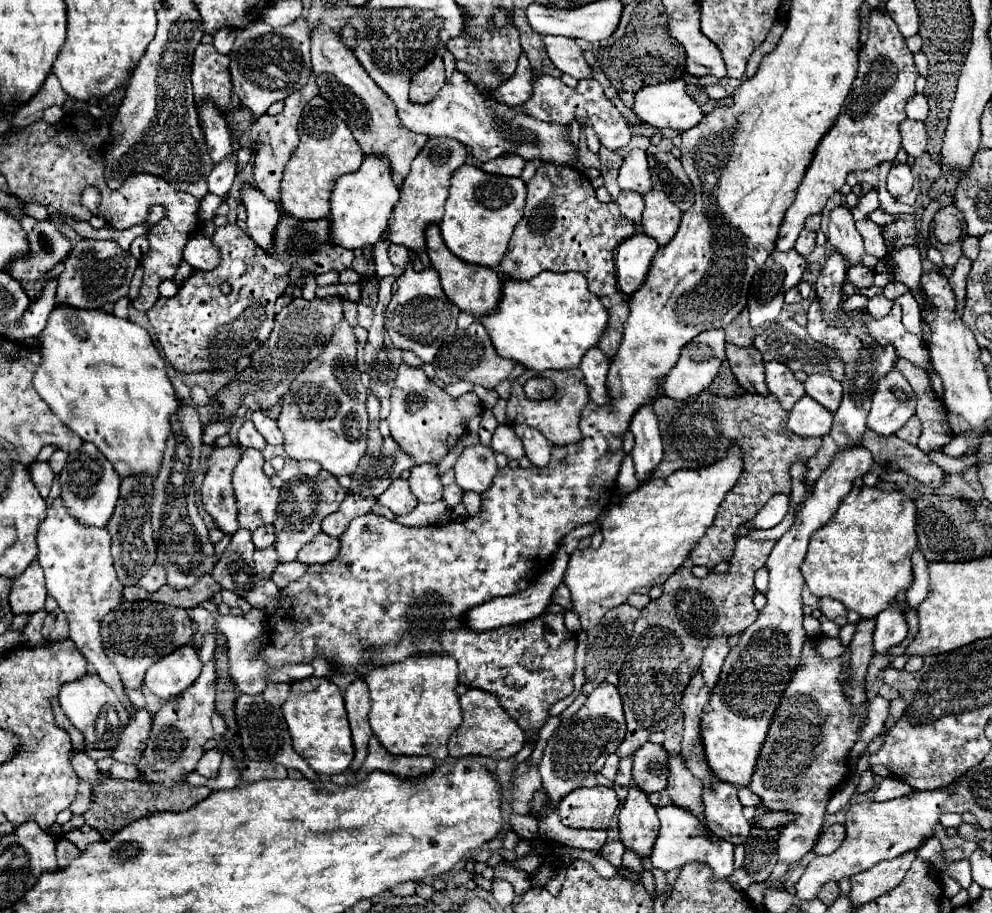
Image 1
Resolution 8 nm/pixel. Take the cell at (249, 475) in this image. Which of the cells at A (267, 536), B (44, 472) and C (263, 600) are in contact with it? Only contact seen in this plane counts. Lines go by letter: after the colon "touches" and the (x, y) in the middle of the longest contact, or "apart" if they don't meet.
A: touches (262, 525)
B: apart
C: touches (246, 529)

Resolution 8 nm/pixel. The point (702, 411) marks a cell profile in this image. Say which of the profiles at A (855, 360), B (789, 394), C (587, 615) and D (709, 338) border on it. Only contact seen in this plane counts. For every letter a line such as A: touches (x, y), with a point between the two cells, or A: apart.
A: touches (816, 450)
B: touches (778, 401)
C: touches (705, 467)
D: touches (681, 399)

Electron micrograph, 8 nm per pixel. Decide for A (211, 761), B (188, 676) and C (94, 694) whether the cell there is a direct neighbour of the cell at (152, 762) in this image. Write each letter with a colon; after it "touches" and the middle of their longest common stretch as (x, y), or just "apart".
A: touches (199, 759)
B: touches (188, 686)
C: apart

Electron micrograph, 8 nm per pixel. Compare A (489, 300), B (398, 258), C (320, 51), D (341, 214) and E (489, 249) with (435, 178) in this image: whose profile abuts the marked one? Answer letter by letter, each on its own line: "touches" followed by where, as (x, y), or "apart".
A: touches (425, 233)
B: touches (402, 245)
C: touches (412, 162)
D: touches (393, 207)
E: touches (448, 191)

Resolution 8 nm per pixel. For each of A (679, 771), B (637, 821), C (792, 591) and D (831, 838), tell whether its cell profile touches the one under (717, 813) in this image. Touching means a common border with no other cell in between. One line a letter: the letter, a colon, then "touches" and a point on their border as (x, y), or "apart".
A: touches (703, 806)
B: apart
C: touches (728, 782)
D: apart

